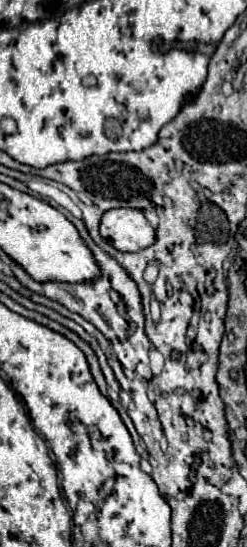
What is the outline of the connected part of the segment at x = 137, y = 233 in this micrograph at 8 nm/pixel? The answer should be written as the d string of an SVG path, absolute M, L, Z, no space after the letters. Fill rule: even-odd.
M115 208L103 214L101 236L121 252L139 252L155 242L155 228L141 210Z

